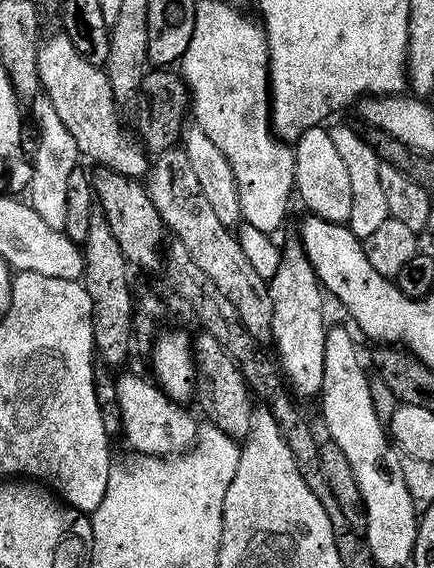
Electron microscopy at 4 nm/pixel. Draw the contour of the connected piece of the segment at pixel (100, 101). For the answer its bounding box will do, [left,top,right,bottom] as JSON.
[39,31,151,179]

